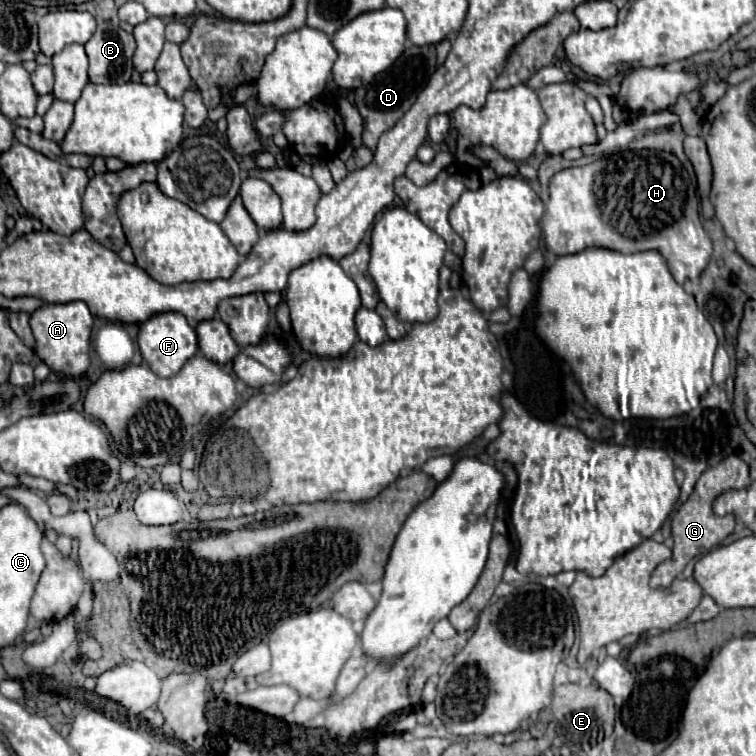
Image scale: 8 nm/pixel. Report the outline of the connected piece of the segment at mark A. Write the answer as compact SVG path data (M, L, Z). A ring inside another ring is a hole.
M82 301L64 303L64 305L40 305L30 315L30 327L36 339L36 355L54 371L66 377L78 377L86 373L90 365L88 349L90 349L90 333L92 333L94 317Z

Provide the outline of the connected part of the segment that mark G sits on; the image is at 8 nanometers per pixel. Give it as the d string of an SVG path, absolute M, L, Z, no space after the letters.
M728 455L726 459L722 459L720 463L716 463L714 467L706 469L692 495L688 497L688 501L676 511L676 515L672 517L672 537L674 537L674 547L672 547L672 557L668 561L662 561L650 579L650 587L670 587L670 583L682 573L682 569L686 567L686 563L700 555L706 553L710 549L714 549L716 545L720 545L732 531L734 531L734 517L732 515L724 515L718 517L712 511L712 501L722 495L724 491L730 489L746 489L750 485L750 477L748 477L748 465L738 457L738 455Z

